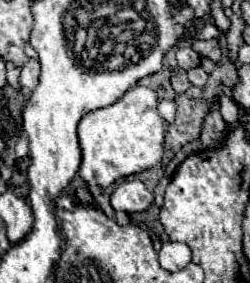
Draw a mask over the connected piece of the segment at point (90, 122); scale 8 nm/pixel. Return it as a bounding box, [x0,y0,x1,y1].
[79,86,165,188]

